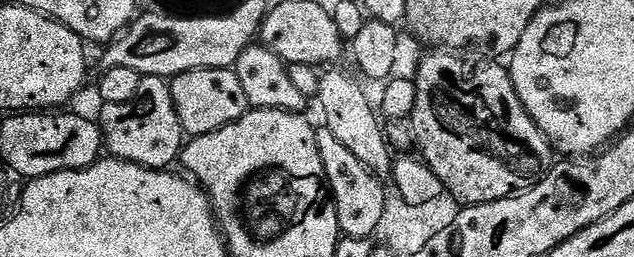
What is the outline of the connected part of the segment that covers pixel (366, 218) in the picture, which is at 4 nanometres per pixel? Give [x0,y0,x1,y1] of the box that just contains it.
[318,128,388,239]

